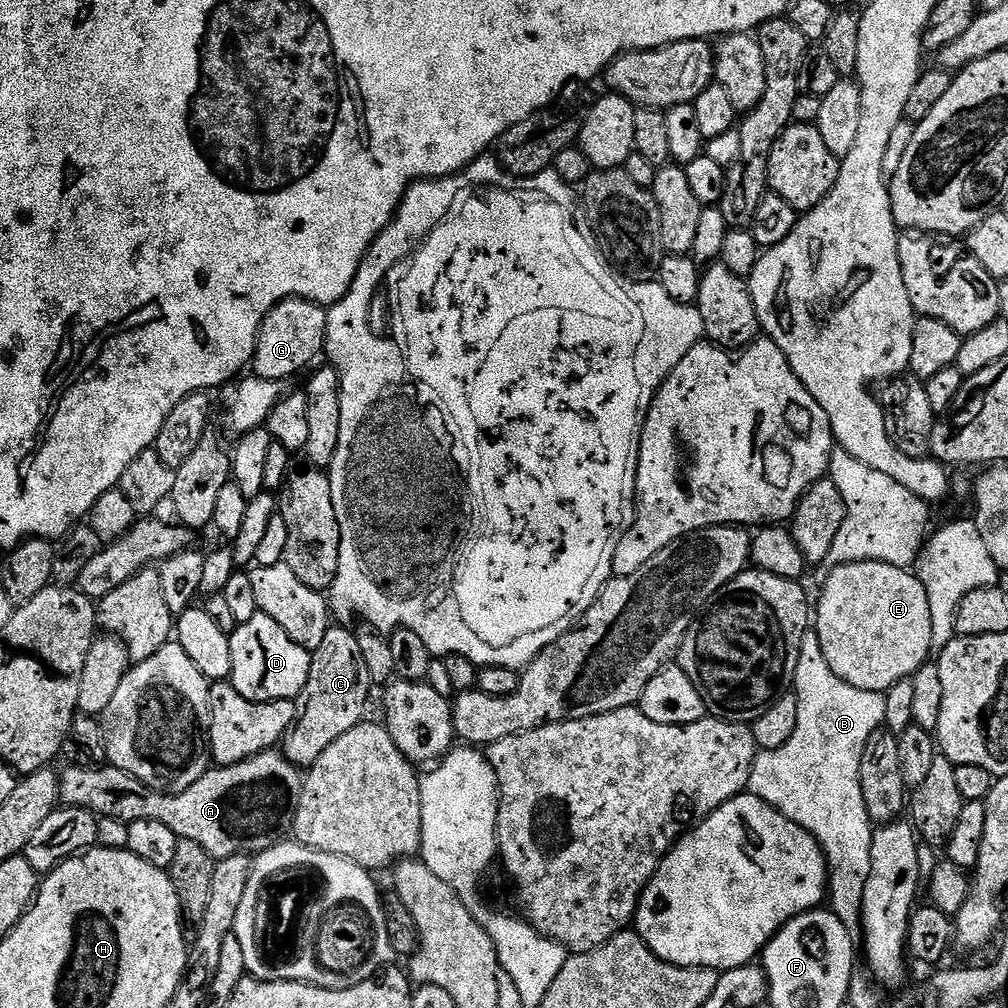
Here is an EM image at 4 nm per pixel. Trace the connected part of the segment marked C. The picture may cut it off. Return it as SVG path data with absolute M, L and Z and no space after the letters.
M329 626L326 630L326 638L322 638L322 646L318 646L312 652L310 674L306 678L306 686L300 691L298 697L300 705L296 723L282 741L284 757L297 766L311 766L315 760L322 758L322 750L326 750L326 746L338 742L338 738L342 738L342 734L346 734L346 730L354 730L354 726L362 723L365 719L364 711L368 708L368 699L371 698L372 691L374 691L370 669L366 666L362 646L358 646L356 632L348 629L348 626L340 627L344 628Z

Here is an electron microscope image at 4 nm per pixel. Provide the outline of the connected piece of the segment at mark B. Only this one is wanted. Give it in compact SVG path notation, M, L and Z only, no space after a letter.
M810 630L802 638L802 650L798 654L794 695L798 702L798 726L794 729L790 742L786 742L786 746L769 752L757 751L748 788L751 795L762 798L770 806L774 806L782 815L790 818L790 822L801 824L819 842L820 849L828 859L826 896L830 901L830 910L846 926L849 934L856 938L862 932L860 907L866 878L870 874L870 846L874 831L873 822L866 810L866 802L862 798L860 767L862 750L866 750L870 734L881 731L884 722L884 693L858 690L850 686L850 682L838 678L838 674L830 670L826 654L822 654L822 642L818 642L818 634Z

